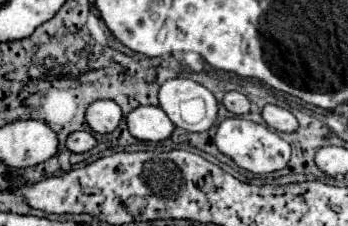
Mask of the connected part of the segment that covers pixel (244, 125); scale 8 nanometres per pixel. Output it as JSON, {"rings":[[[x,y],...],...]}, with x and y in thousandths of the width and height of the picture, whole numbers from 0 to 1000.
{"rings":[[[655,522],[644,531],[621,575],[621,646],[638,681],[661,690],[690,743],[724,761],[724,770],[770,770],[787,752],[822,743],[833,708],[833,637],[816,628],[793,584],[776,584],[764,558],[718,540],[707,522]]]}

